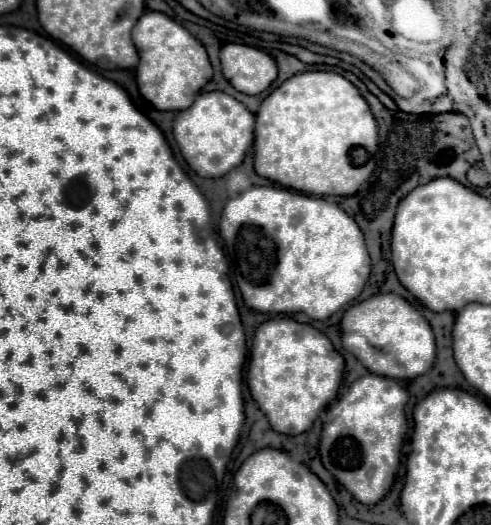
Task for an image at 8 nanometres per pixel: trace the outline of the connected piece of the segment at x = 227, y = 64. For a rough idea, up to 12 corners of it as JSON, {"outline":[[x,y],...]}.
{"outline":[[225,44],[223,76],[239,92],[261,94],[277,78],[273,58]]}

